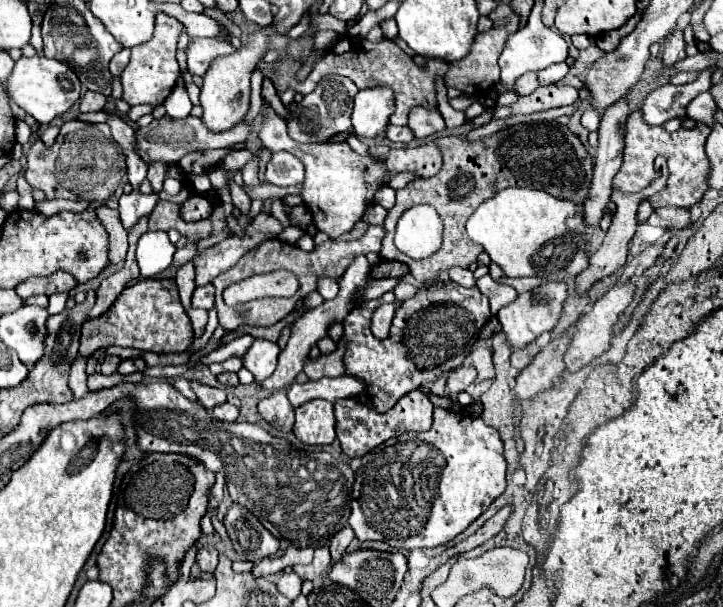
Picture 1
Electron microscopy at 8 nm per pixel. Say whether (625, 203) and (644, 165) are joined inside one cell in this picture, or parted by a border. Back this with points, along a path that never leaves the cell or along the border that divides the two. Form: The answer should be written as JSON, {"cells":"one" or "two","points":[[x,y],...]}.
{"cells":"two","points":[[614,190],[618,189],[627,193],[636,193],[647,188],[658,176],[658,171],[655,169],[654,162],[655,159],[659,155],[661,155]]}

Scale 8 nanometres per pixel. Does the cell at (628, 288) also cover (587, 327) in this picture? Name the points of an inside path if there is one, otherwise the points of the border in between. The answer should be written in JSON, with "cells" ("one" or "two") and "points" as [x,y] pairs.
{"cells":"one","points":[[608,308]]}

